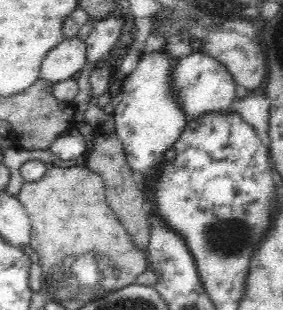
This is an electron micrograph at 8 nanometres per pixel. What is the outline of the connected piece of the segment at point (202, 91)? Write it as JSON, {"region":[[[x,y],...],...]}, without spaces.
{"region":[[[195,49],[191,56],[181,57],[168,76],[171,77],[172,96],[175,96],[179,109],[183,109],[187,121],[206,116],[207,113],[234,113],[232,104],[239,97],[237,86],[230,71],[217,58],[205,56],[205,53]]]}

